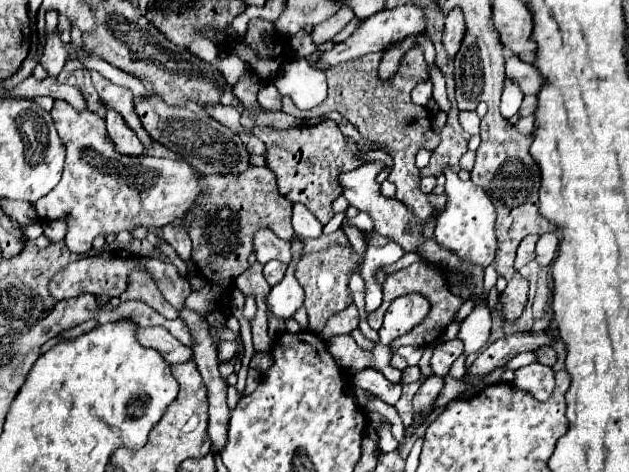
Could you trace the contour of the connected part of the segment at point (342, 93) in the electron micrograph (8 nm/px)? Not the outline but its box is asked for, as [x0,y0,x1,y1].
[281,48,445,220]

